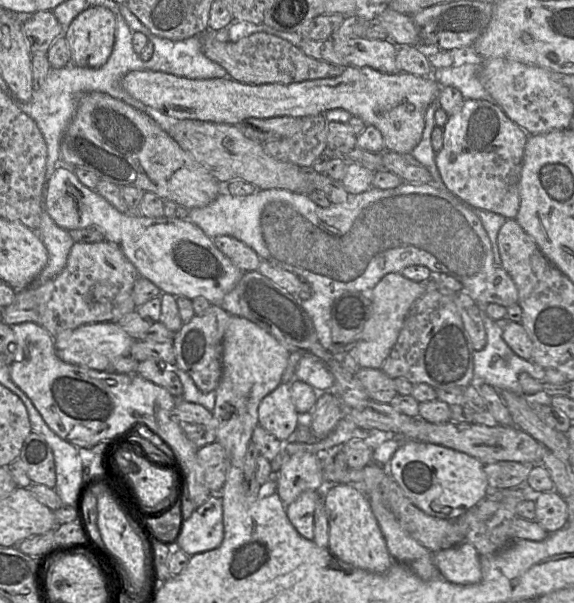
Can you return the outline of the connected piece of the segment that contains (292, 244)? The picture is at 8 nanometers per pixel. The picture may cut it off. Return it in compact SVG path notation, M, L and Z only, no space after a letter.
M437 101L430 104L425 112L425 126L419 144L410 154L424 165L431 174L431 182L412 184L402 182L390 189L371 187L359 194L349 194L348 198L338 204L323 208L315 204L306 194L286 189L257 190L246 196L233 196L222 186L219 195L210 204L189 210L188 219L197 225L210 238L220 235L232 236L252 248L261 259L267 260L276 267L297 274L311 286L309 299L300 302L311 318L318 340L329 351L331 338L331 309L337 297L347 291L362 294L369 293L388 273L400 273L412 265L426 266L433 274L449 275L462 283L465 292L477 303L487 334L486 346L474 353L475 382L491 385L498 391L509 390L518 395L524 394L529 404L539 403L552 405L552 397L546 392L525 394L519 383L519 375L527 373L532 378L546 383L545 370L532 360L519 357L504 341L502 330L485 311L489 303L484 302L484 290L488 278L496 267L502 267L502 260L497 243L498 233L507 218L501 214L483 209L472 209L445 187L436 165L436 153L432 147L431 134L435 128Z

